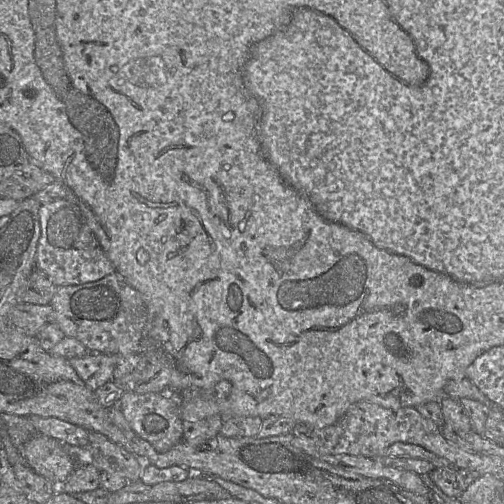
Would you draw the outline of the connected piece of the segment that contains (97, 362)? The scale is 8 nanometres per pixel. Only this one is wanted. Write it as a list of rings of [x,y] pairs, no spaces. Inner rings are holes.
[[[88,352],[83,357],[70,358],[69,363],[85,385],[95,392],[112,380],[116,357],[116,355]]]

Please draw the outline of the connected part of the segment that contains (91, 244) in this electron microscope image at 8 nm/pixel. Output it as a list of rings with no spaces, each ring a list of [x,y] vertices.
[[[68,199],[42,204],[39,210],[41,236],[36,253],[36,269],[47,275],[58,287],[79,285],[97,281],[115,271],[115,267],[100,246],[98,239],[87,224],[79,206]]]

